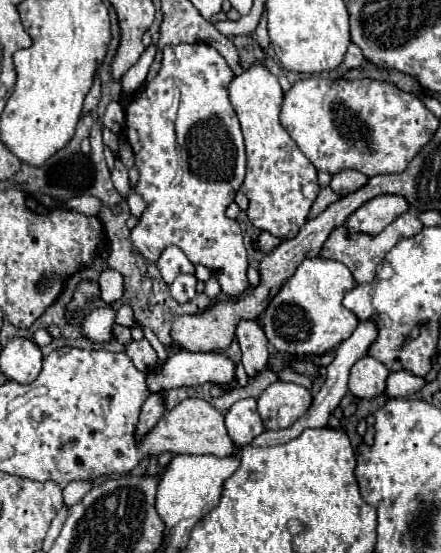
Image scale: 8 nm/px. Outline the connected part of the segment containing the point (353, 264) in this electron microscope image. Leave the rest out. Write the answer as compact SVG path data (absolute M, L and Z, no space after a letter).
M411 212L401 214L397 220L393 220L393 222L391 222L381 234L377 234L377 236L357 234L357 236L353 236L353 238L347 238L345 226L339 226L339 228L329 236L329 240L325 242L321 256L323 256L323 258L337 260L337 262L343 262L343 264L351 270L355 282L371 282L371 280L375 278L375 268L381 264L381 260L385 258L385 254L387 254L399 240L417 236L421 230L423 230L421 220L419 220L415 214L411 214Z

